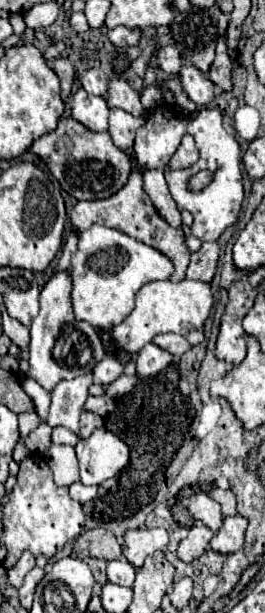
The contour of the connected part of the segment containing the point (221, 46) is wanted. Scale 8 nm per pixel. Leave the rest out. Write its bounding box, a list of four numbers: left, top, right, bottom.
[209,38,233,92]

